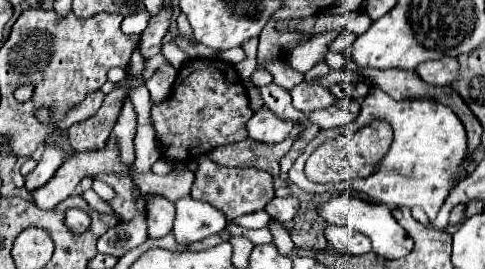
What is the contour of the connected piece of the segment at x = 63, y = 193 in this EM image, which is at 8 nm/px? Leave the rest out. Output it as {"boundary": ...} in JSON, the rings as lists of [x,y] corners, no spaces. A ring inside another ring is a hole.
{"boundary":[[[114,139],[108,141],[108,145],[102,151],[84,151],[74,153],[68,161],[64,161],[56,175],[38,191],[32,191],[34,201],[40,209],[54,209],[60,201],[72,195],[74,187],[84,179],[92,177],[96,173],[108,173],[108,171],[124,171],[126,167],[118,159],[118,147]]]}

